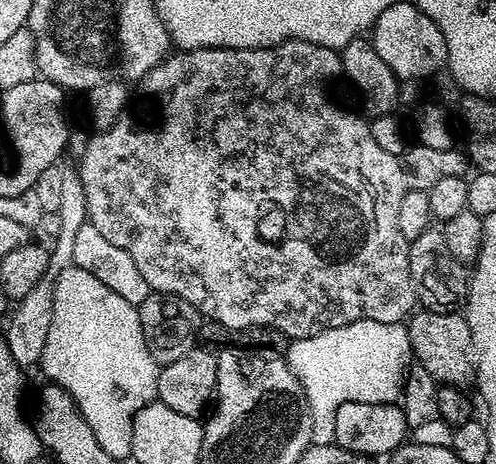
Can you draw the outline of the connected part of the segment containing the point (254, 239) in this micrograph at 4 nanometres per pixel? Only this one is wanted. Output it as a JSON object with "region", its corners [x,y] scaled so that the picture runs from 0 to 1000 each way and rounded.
{"region":[[[589,86],[563,99],[536,99],[532,108],[444,103],[347,114],[276,179],[290,263],[246,250],[218,280],[185,287],[185,297],[177,302],[155,349],[175,442],[173,476],[183,478],[188,491],[196,491],[196,500],[220,517],[220,526],[236,526],[236,534],[260,543],[268,569],[276,569],[276,586],[284,586],[306,627],[381,647],[381,655],[389,655],[389,664],[397,664],[411,688],[444,694],[462,707],[536,703],[593,733],[621,728],[663,707],[688,707],[730,685],[762,694],[813,694],[839,666],[841,644],[825,586],[825,526],[808,500],[800,500],[800,440],[808,440],[808,422],[823,418],[829,407],[859,409],[865,394],[889,388],[901,375],[927,381],[933,364],[944,364],[946,349],[917,319],[847,321],[845,334],[829,349],[837,369],[821,375],[813,360],[815,343],[802,332],[760,319],[746,269],[681,220],[675,175],[685,175],[690,157],[685,119],[669,101],[643,99],[631,86]]]}

